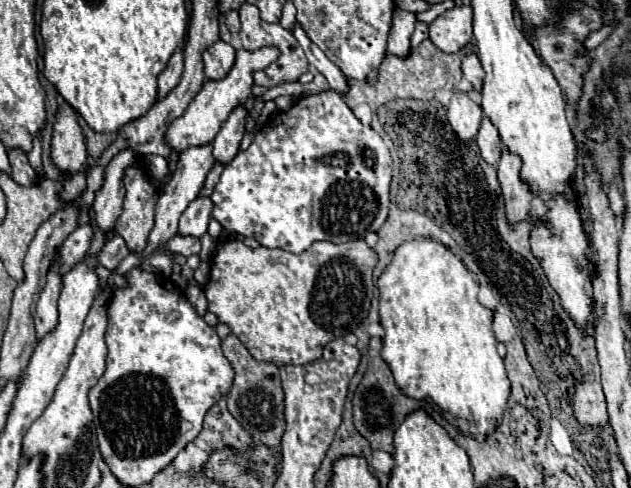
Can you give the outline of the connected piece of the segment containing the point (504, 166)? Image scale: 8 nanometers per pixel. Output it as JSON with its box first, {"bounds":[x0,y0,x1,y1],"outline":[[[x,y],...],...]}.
{"bounds":[497,150,533,226],"outline":[[[503,150],[497,172],[499,172],[501,190],[503,190],[507,222],[511,226],[519,224],[527,218],[529,206],[531,206],[531,200],[533,200],[533,194],[531,194],[529,186],[525,186],[521,182],[519,170],[521,170],[521,158],[507,152],[507,150]]]}

